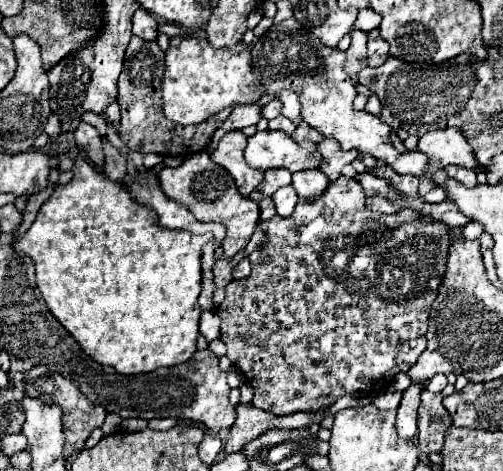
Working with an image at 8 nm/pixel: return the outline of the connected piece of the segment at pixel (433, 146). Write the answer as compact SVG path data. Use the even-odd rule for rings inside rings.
M456 128L424 134L418 142L418 150L428 156L430 172L436 172L450 164L464 166L474 172L486 172L486 168L478 164L470 144L464 140L464 136L460 136L460 130Z

